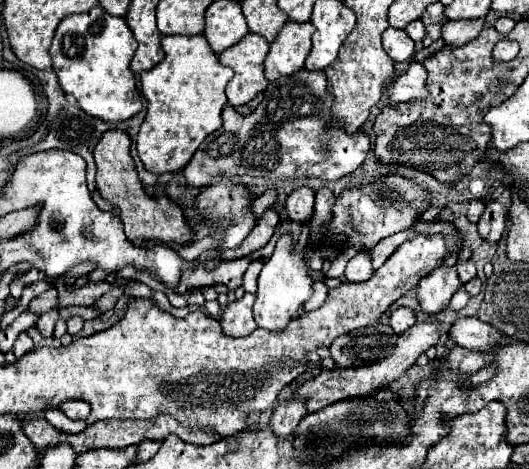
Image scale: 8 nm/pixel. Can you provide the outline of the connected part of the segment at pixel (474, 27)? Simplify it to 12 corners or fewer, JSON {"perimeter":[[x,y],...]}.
{"perimeter":[[485,20],[445,22],[445,44],[467,44]]}

